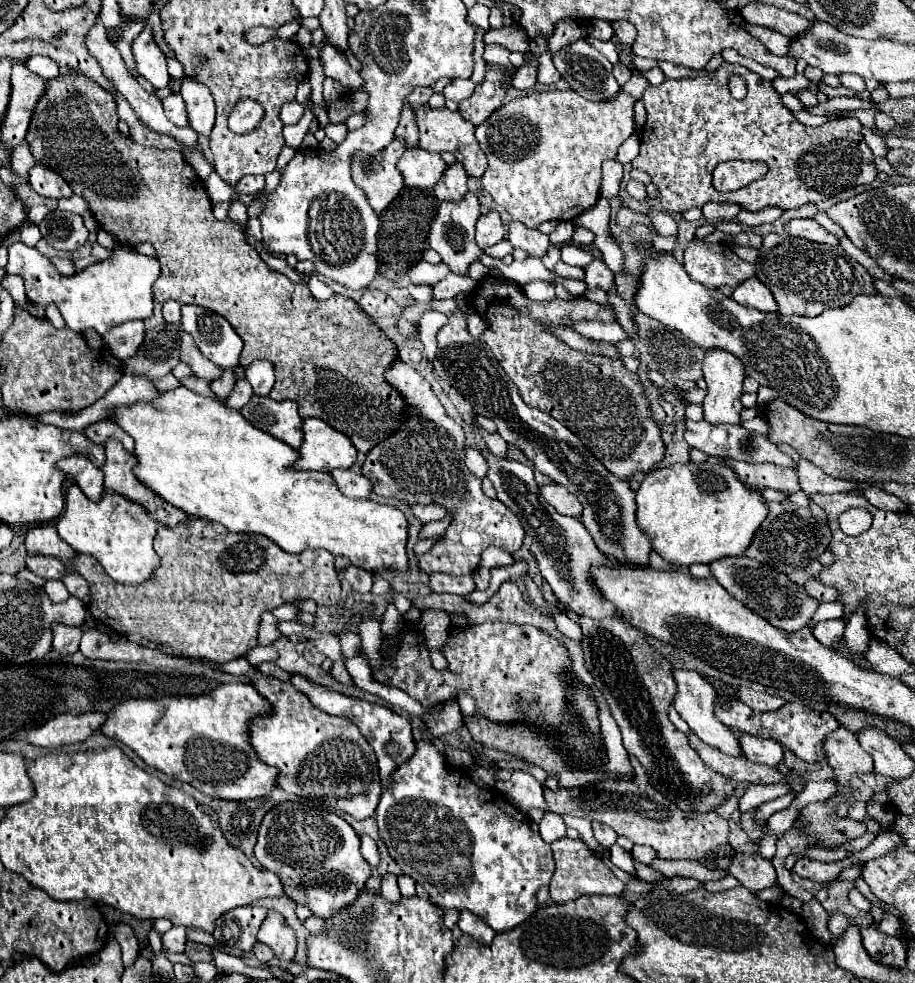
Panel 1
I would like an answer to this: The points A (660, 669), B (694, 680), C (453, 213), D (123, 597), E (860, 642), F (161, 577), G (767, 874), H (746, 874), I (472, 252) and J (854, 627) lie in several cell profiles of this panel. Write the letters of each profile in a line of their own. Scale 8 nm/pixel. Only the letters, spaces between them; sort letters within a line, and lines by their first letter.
A
B
C I
D F
E J
G H

